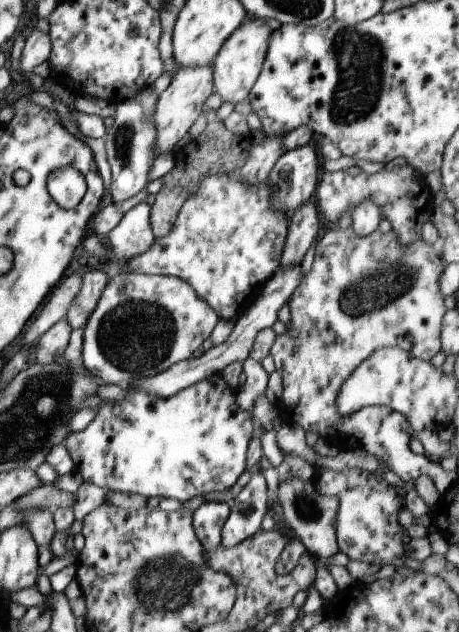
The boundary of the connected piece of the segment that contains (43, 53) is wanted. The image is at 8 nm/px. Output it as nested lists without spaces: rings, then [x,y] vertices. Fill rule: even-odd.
[[[38,28],[34,29],[26,38],[18,71],[24,75],[31,73],[36,66],[50,59],[51,47],[51,34],[42,33]]]

